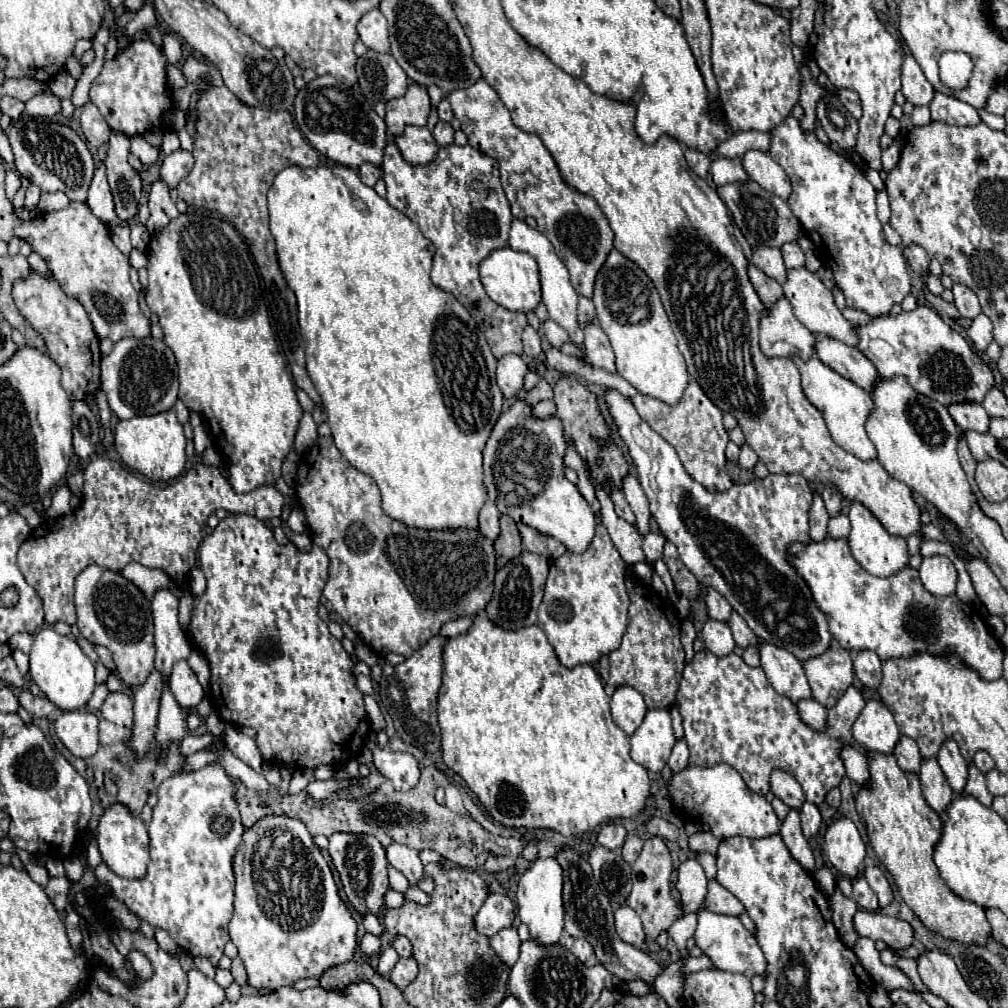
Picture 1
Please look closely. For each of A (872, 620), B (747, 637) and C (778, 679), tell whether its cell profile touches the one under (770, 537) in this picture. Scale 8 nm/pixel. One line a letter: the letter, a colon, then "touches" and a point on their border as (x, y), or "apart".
A: touches (809, 586)
B: touches (748, 625)
C: touches (783, 649)

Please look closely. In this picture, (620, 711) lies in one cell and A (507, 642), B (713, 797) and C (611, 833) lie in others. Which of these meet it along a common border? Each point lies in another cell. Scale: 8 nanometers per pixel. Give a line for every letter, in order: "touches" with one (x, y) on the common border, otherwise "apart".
A: touches (615, 722)
B: apart
C: apart

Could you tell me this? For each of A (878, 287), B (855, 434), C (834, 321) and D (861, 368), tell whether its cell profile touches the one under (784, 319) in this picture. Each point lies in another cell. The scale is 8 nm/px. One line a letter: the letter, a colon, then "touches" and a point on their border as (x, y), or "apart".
A: apart
B: touches (802, 359)
C: touches (797, 318)
D: touches (815, 346)

